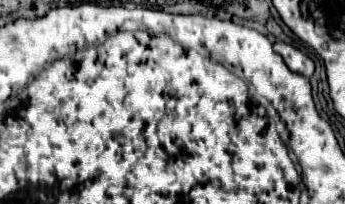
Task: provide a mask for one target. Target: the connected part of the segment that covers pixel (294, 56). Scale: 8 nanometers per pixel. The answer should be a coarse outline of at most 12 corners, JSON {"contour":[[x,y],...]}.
{"contour":[[278,41],[282,55],[292,73],[314,75],[314,61],[296,47]]}

